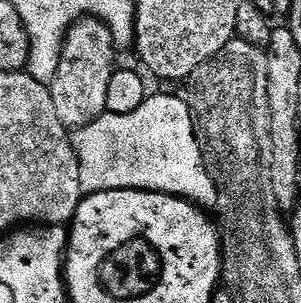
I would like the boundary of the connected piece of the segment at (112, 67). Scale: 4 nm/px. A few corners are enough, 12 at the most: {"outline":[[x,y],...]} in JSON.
{"outline":[[77,20],[48,85],[67,130],[106,111],[116,45],[103,20]]}

